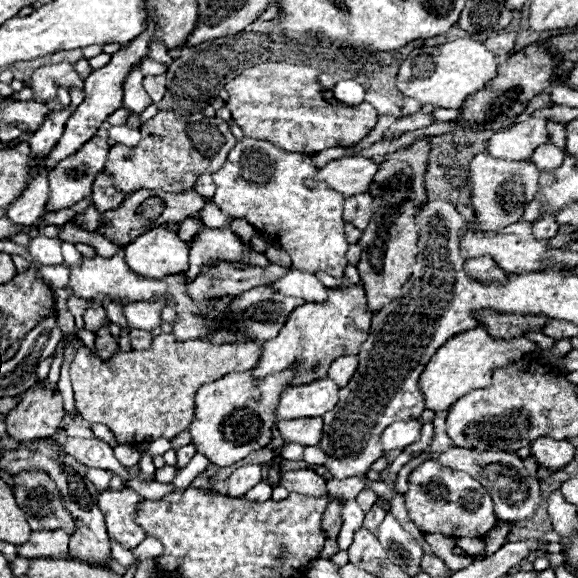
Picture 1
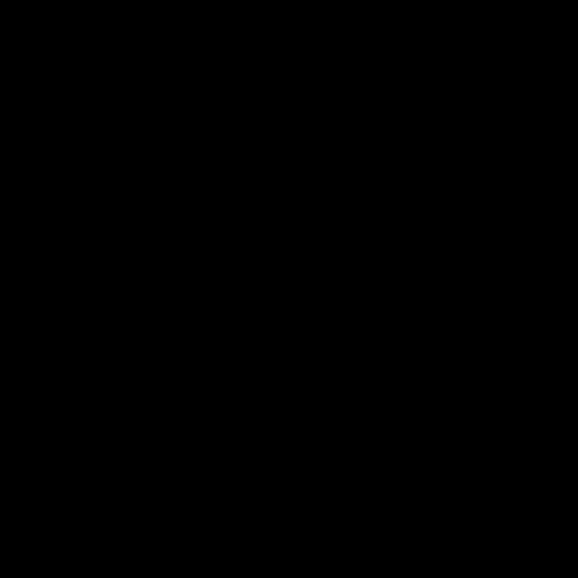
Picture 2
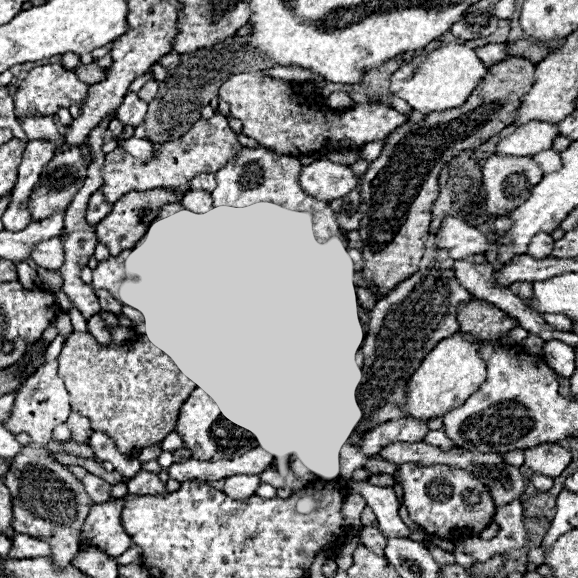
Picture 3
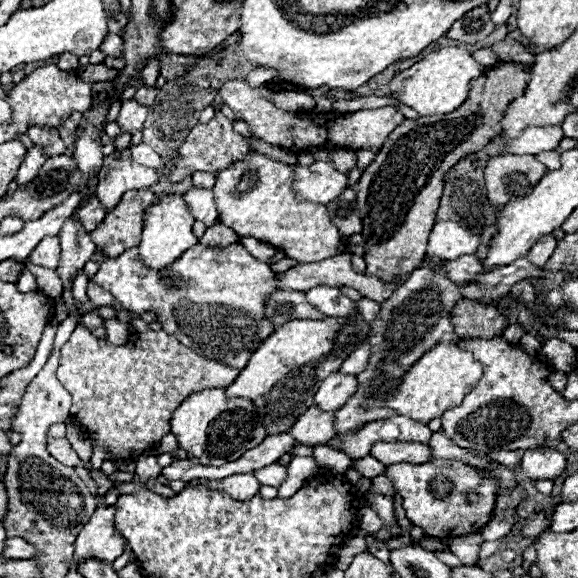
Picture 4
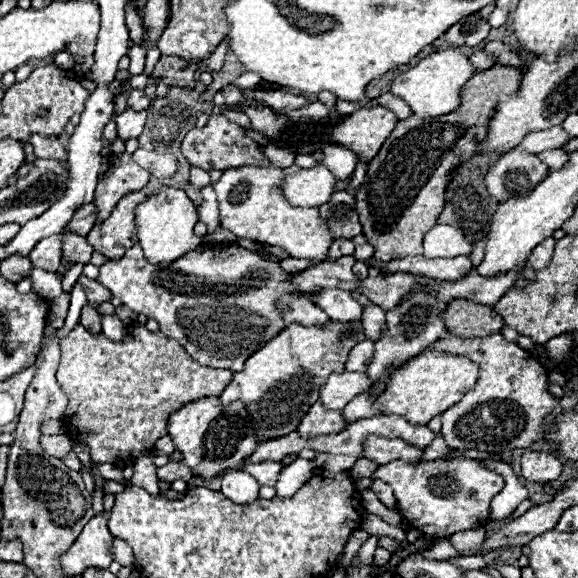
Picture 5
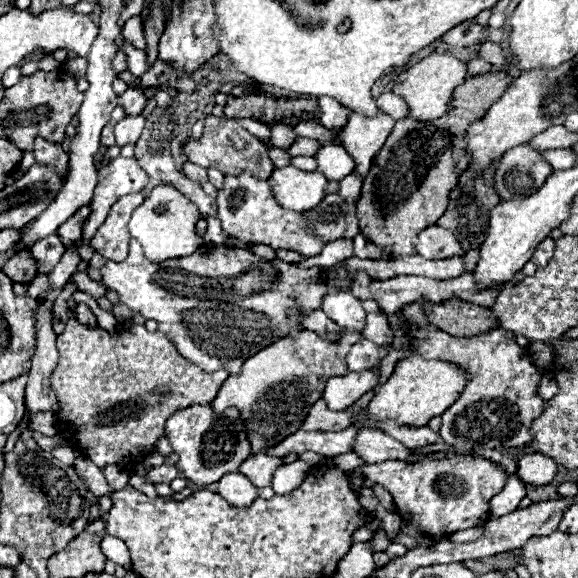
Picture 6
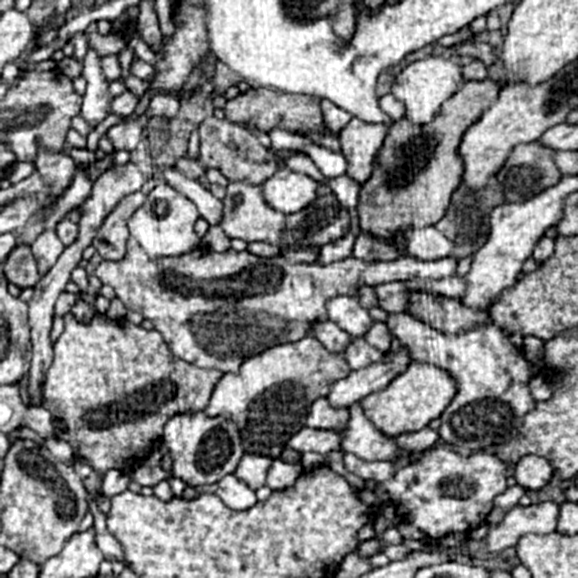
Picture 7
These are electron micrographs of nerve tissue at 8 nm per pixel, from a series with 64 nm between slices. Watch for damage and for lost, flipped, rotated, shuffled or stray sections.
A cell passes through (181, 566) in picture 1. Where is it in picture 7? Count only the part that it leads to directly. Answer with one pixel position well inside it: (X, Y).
(220, 565)

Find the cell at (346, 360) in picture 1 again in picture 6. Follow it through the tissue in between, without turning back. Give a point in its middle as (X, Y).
(364, 354)

